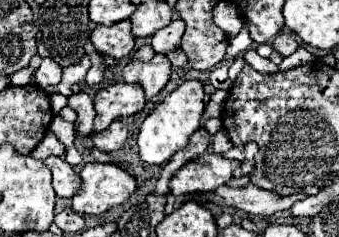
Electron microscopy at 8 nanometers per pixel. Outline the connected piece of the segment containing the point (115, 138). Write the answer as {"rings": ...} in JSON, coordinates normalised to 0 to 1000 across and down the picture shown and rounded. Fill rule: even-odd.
{"rings":[[[333,511],[310,553],[251,570],[245,586],[263,586],[263,603],[268,603],[280,629],[310,637],[310,646],[327,646],[327,637],[345,637],[345,629],[357,629],[357,620],[369,612],[375,536],[369,536],[357,511]]]}

